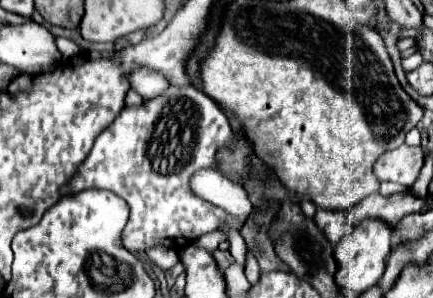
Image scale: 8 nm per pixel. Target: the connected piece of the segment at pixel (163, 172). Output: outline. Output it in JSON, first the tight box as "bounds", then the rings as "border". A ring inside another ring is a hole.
{"bounds":[61,86,243,252],"border":[[[169,86],[163,94],[145,100],[141,106],[125,106],[121,110],[97,136],[89,156],[61,188],[61,196],[89,188],[111,190],[131,208],[123,228],[123,246],[129,252],[145,252],[145,248],[167,244],[181,250],[223,224],[235,230],[243,226],[241,220],[191,190],[191,178],[199,170],[213,168],[225,174],[217,154],[221,148],[229,148],[233,138],[229,118],[207,94],[195,86]]]}

